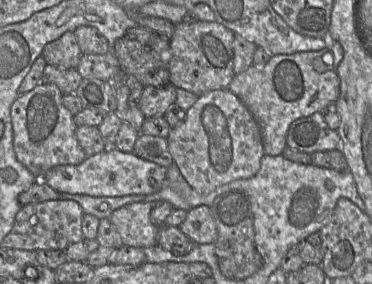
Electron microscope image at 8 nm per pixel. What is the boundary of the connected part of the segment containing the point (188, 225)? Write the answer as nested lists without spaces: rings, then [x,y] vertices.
[[[201,205],[190,208],[184,222],[178,226],[196,245],[215,243],[217,226],[210,207]]]

